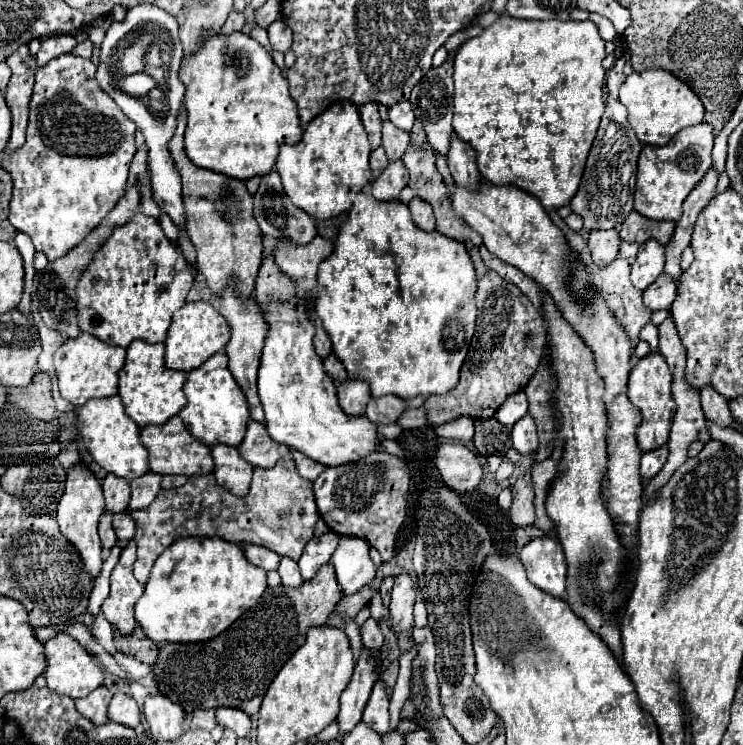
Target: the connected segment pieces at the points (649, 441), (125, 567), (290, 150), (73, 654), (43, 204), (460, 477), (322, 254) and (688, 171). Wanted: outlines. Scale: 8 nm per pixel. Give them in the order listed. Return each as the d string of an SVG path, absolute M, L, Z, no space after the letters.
M648 353L630 371L628 397L642 411L644 417L638 427L638 445L642 451L658 449L668 441L668 431L672 425L672 417L676 413L676 403L672 399L670 385L672 385L672 373L666 365L666 359L660 353Z
M128 541L112 571L110 595L102 605L104 617L124 635L132 633L132 629L136 627L134 605L144 593L144 585L140 585L132 575L134 561L136 561L136 545L134 541Z
M342 101L342 103L336 103L336 105L328 107L316 119L312 119L310 125L304 129L304 137L302 137L300 143L280 147L280 155L278 155L278 161L276 161L276 171L282 177L282 185L284 185L286 195L290 197L290 201L298 209L306 211L314 219L330 219L330 217L336 217L340 213L350 211L350 205L352 205L350 195L360 193L370 183L370 165L368 165L370 151L372 149L370 149L366 131L360 123L358 107L348 103L348 101Z
M60 633L54 639L48 639L44 643L44 647L46 647L46 661L48 661L44 677L48 681L50 691L56 691L58 695L68 695L72 699L78 699L78 697L86 697L88 693L92 693L94 689L98 689L104 683L104 671L96 665L92 653L86 651L70 635Z
M60 55L56 59L52 59L48 65L40 67L36 71L36 83L34 83L34 93L32 93L32 99L30 99L30 119L28 119L28 133L26 133L26 143L22 147L18 147L16 151L10 153L10 157L2 157L2 167L12 175L12 181L14 181L14 193L12 193L12 201L10 201L10 223L30 235L36 251L42 251L48 261L56 261L58 257L66 255L68 251L72 251L78 243L84 241L84 237L96 229L102 219L114 209L114 205L120 201L120 197L124 195L126 191L126 179L128 179L128 169L130 169L130 163L132 163L132 157L136 153L136 145L134 145L134 131L136 131L136 125L134 121L130 121L122 109L112 101L112 97L108 97L98 81L96 81L96 65L90 61L90 59L82 59L82 57L76 57L76 55Z
M444 443L436 451L436 467L444 483L458 491L470 493L478 489L484 479L484 467L474 451L460 443Z
M316 237L310 245L294 245L290 241L278 241L276 245L276 265L294 279L300 293L308 293L316 287L318 265L332 253L334 243Z
M698 123L686 127L674 135L664 147L644 147L638 159L638 181L634 191L634 209L656 221L678 221L682 215L682 203L688 193L702 181L706 169L710 169L710 153L714 145L712 125Z

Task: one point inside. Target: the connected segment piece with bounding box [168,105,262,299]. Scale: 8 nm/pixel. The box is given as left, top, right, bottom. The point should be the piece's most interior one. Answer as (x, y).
(220, 224)

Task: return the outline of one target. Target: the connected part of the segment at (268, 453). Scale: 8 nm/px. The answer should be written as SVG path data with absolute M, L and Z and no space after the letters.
M250 421L246 437L244 437L242 445L238 447L238 451L250 465L270 469L276 465L278 459L282 459L290 451L290 447L272 441L264 423Z

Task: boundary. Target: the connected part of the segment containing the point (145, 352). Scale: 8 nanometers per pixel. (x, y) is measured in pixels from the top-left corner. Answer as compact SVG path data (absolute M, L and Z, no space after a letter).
M134 341L128 347L128 355L126 355L126 365L120 371L120 387L118 387L118 395L126 407L126 413L136 421L136 425L146 427L146 425L164 425L168 419L176 417L180 413L180 409L186 405L186 395L182 391L186 383L186 373L182 371L174 371L168 369L164 365L164 343L146 343L146 341Z

